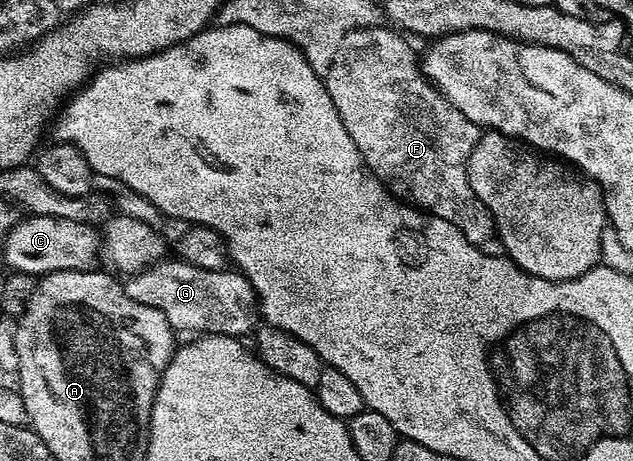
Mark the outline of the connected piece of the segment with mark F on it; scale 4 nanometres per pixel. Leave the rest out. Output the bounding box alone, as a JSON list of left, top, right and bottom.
[324,25,495,246]

